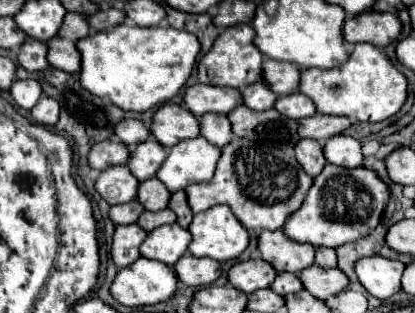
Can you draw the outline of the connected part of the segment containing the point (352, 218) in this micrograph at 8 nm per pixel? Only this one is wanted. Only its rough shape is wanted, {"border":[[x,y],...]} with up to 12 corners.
{"border":[[326,165],[284,233],[336,249],[380,223],[388,187]]}

